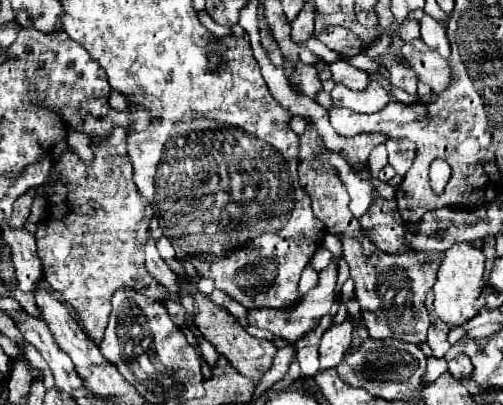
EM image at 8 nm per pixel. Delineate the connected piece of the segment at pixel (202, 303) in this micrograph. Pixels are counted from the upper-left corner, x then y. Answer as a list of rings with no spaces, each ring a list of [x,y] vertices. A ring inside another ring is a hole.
[[[196,285],[190,287],[190,291],[192,291],[192,297],[194,297],[194,305],[200,309],[200,313],[194,317],[194,325],[202,331],[204,339],[208,339],[208,341],[216,347],[216,351],[230,361],[230,365],[232,365],[234,369],[238,369],[242,375],[246,375],[246,379],[250,379],[252,383],[258,385],[260,379],[262,379],[262,375],[272,367],[274,355],[276,355],[276,351],[278,351],[276,343],[266,341],[266,339],[250,337],[250,335],[246,333],[246,329],[238,323],[238,319],[236,319],[234,315],[230,315],[226,309],[222,309],[222,307],[218,307],[218,305],[214,305],[214,303],[208,299],[208,295],[204,295],[204,293],[198,291]]]

